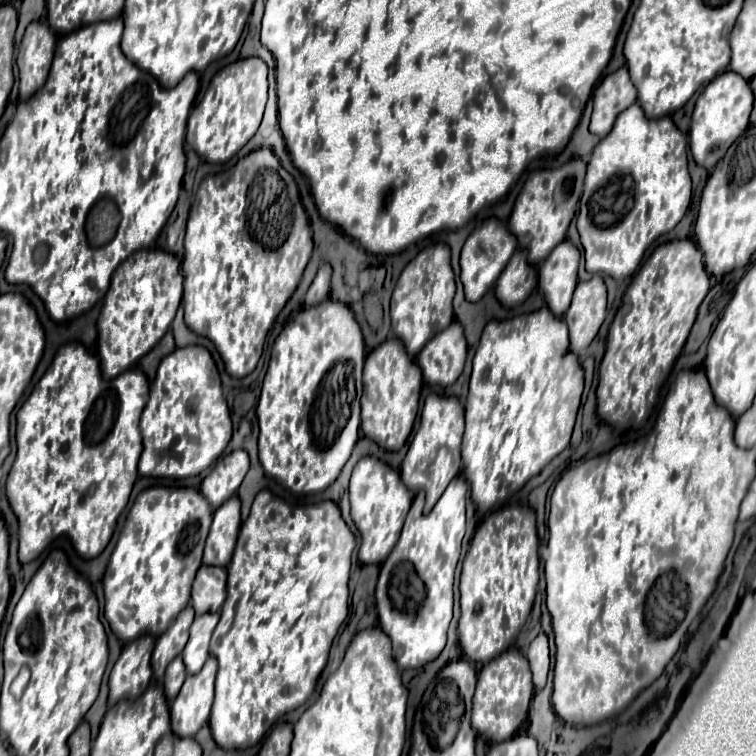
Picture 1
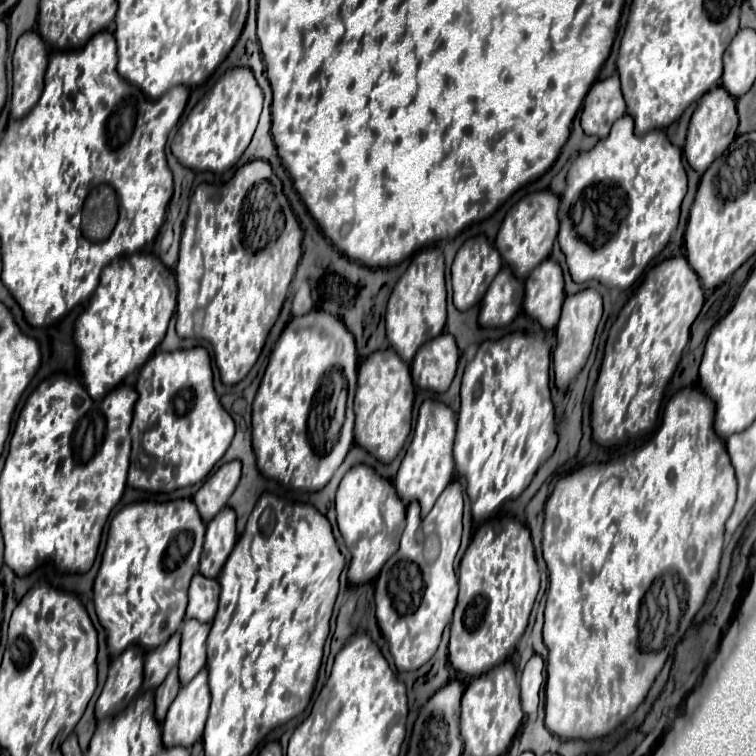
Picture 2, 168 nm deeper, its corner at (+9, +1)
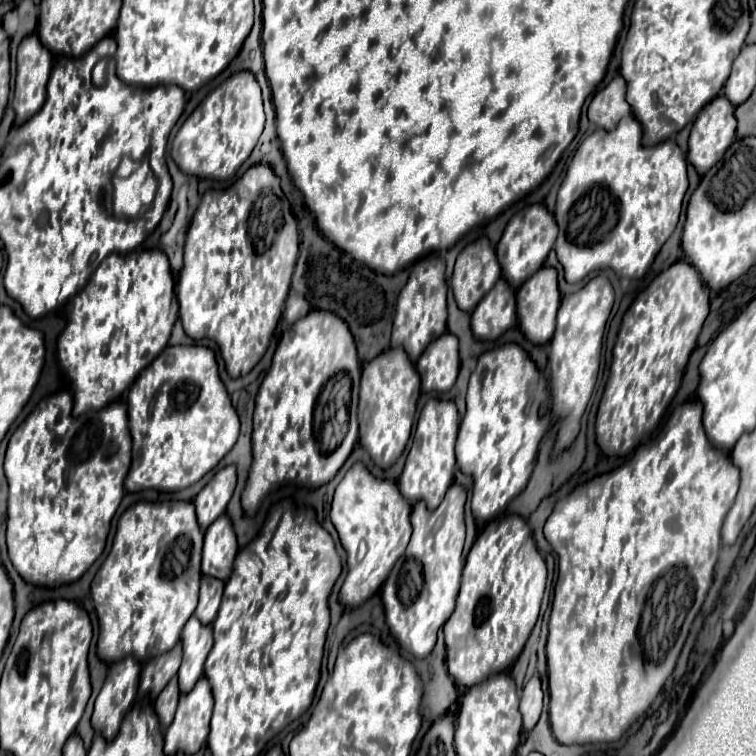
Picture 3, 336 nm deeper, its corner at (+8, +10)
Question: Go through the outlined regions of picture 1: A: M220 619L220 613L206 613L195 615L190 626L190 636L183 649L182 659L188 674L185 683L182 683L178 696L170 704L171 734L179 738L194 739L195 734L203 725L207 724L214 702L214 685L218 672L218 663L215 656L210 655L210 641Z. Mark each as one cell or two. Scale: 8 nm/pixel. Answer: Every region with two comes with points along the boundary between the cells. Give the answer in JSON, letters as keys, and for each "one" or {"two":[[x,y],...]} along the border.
{"A":{"two":[[209,654],[201,668],[196,673],[188,675]]}}

